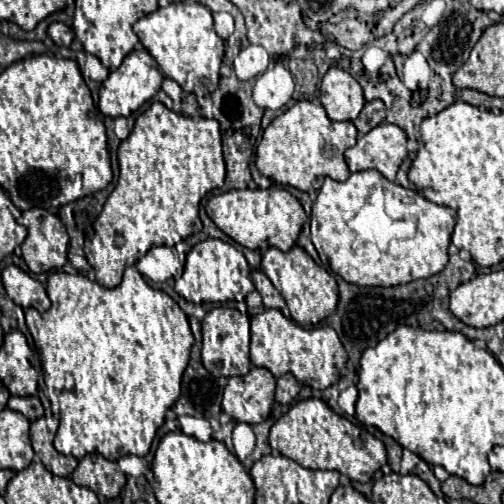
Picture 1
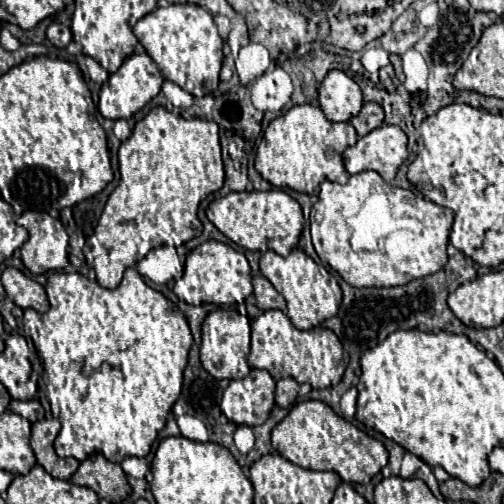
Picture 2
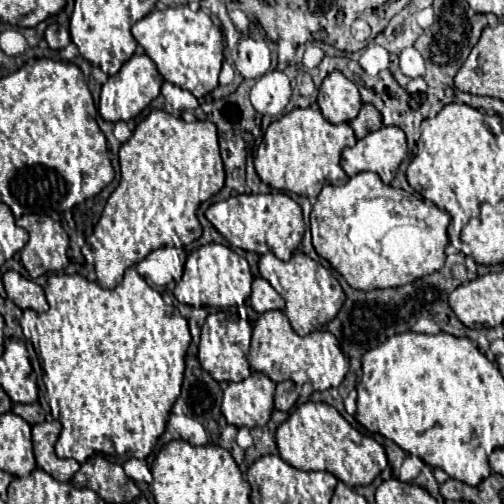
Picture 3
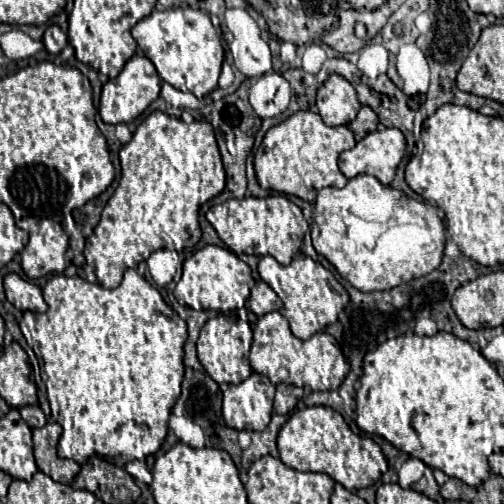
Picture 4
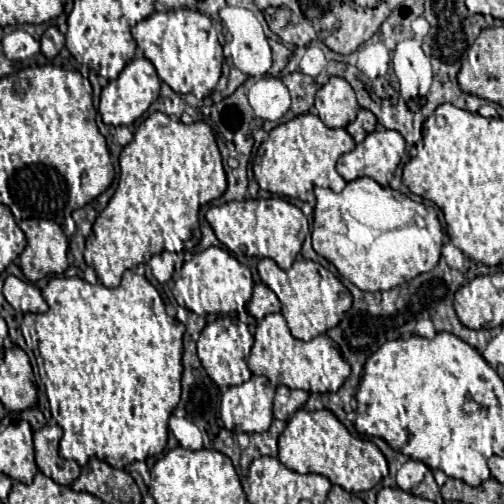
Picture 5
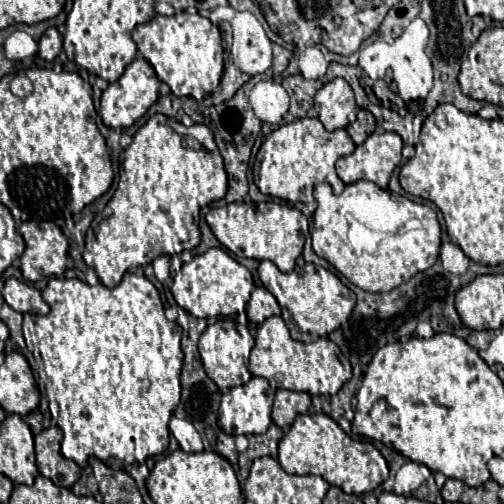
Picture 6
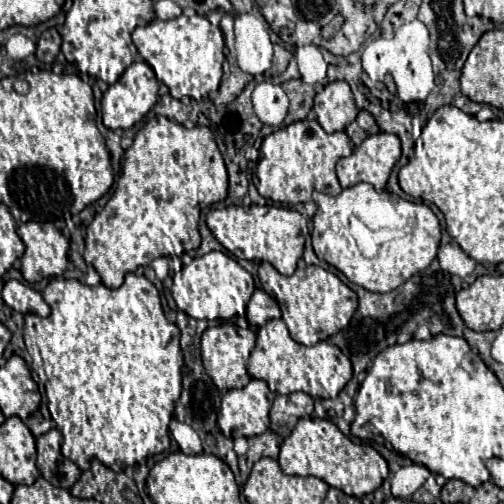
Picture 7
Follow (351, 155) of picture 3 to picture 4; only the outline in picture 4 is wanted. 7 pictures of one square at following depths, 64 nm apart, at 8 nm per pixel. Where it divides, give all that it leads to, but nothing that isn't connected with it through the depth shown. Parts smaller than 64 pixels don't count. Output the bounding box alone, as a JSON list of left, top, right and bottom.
[340,128,404,186]

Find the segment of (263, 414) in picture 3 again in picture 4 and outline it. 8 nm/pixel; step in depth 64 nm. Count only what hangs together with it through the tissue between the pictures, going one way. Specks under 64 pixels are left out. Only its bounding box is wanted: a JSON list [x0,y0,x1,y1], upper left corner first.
[222,374,274,430]

